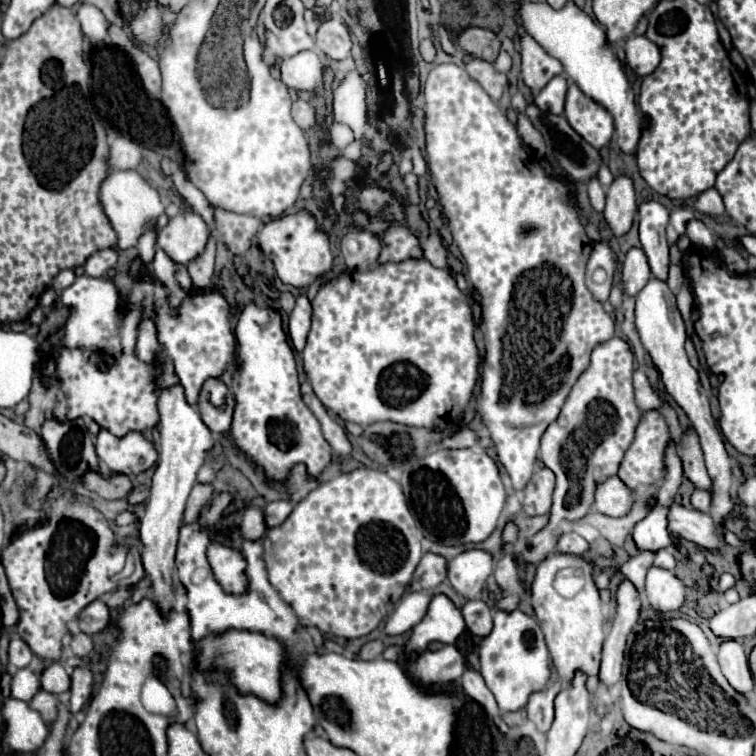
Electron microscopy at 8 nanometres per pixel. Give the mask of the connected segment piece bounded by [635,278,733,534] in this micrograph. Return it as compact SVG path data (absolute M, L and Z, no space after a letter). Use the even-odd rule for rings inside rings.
M651 278L647 282L647 286L637 294L637 302L635 302L635 326L641 338L643 348L649 352L653 366L657 368L661 382L665 386L665 392L685 410L687 418L691 420L691 426L695 428L699 442L701 442L701 450L705 456L705 466L709 470L709 476L713 480L713 502L711 502L711 516L717 524L719 534L723 532L721 524L725 522L725 518L729 516L733 502L731 502L731 488L733 488L733 460L727 456L721 434L717 430L717 424L711 416L711 408L709 408L709 398L699 382L699 372L691 366L689 356L685 352L685 342L687 342L687 328L685 322L681 318L681 312L677 308L677 300L675 294L669 290L667 282Z

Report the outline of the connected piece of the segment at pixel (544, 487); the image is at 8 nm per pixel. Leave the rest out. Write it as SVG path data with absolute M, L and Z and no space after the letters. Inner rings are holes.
M539 468L525 486L523 512L527 516L547 514L551 508L551 492L555 488L555 476L549 468Z

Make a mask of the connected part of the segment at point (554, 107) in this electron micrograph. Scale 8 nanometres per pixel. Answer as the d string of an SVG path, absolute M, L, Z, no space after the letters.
M555 76L545 88L541 88L535 98L533 104L537 104L537 108L545 110L545 112L553 112L557 116L563 114L563 102L565 102L565 92L567 92L567 82L563 76Z

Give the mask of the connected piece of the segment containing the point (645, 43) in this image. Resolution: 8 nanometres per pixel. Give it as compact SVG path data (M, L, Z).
M629 36L625 42L625 56L629 68L639 76L649 76L661 62L659 48L647 36Z

